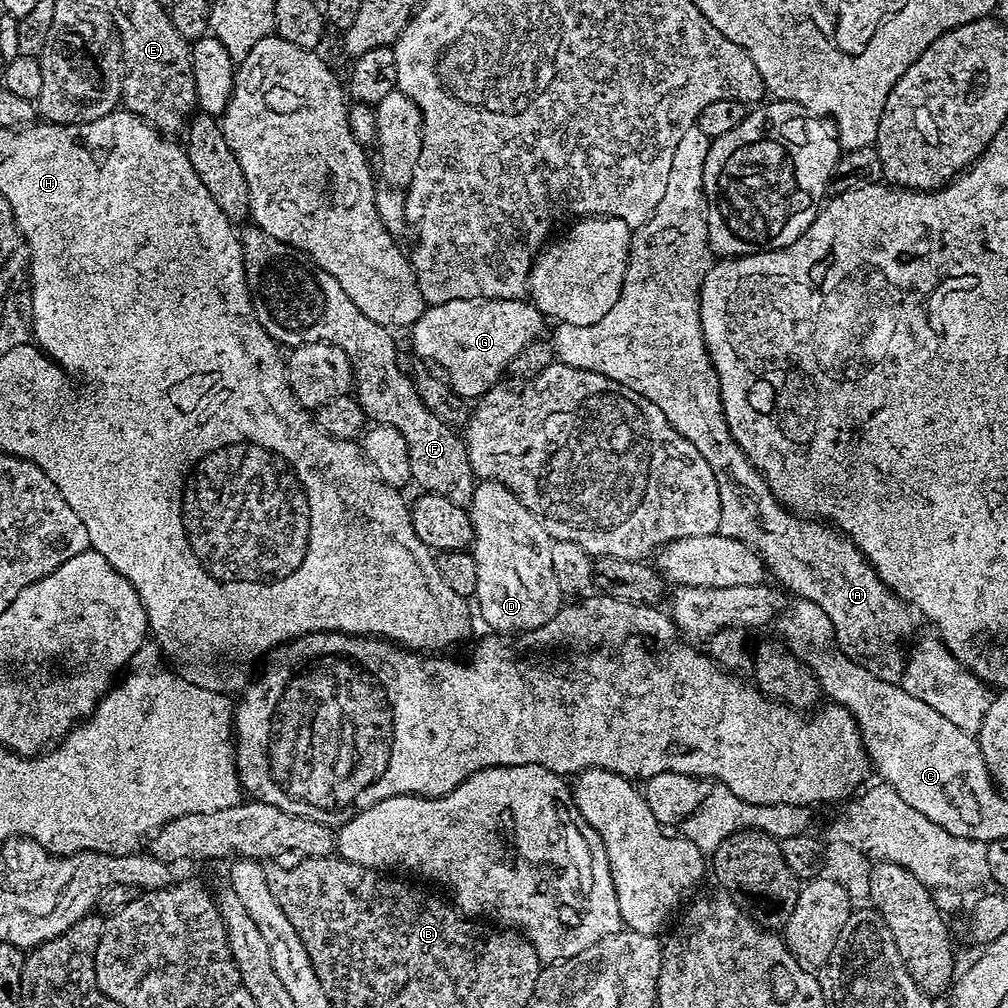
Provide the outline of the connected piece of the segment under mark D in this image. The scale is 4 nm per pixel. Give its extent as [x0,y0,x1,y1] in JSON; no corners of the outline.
[468,480,562,634]

